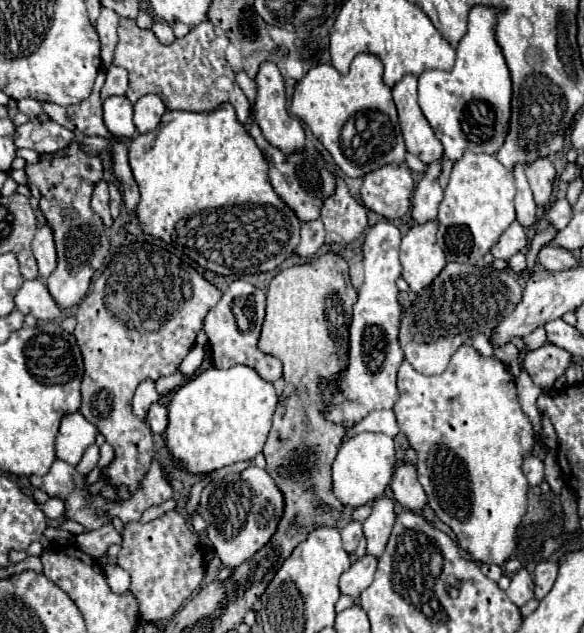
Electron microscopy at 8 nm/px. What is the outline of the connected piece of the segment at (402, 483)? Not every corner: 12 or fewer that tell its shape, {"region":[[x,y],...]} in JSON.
{"region":[[410,463],[394,471],[391,489],[394,499],[422,513],[426,493]]}

